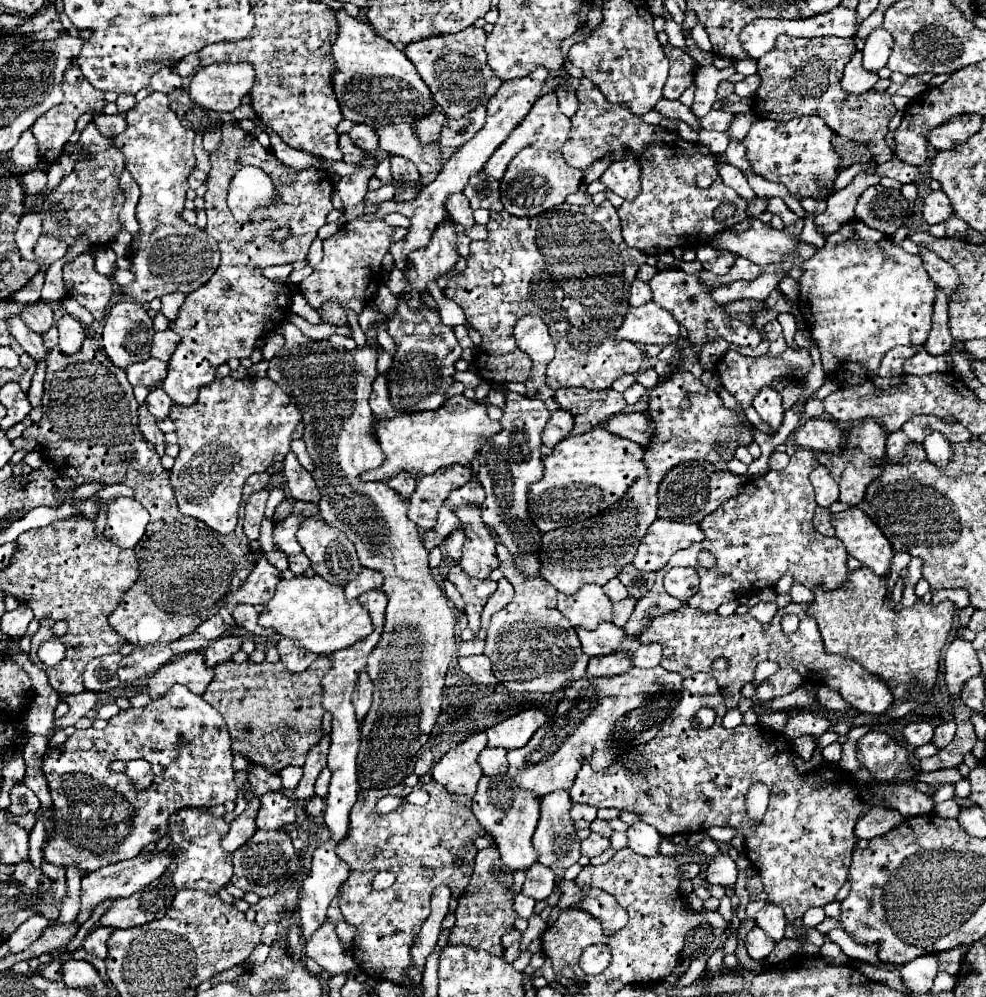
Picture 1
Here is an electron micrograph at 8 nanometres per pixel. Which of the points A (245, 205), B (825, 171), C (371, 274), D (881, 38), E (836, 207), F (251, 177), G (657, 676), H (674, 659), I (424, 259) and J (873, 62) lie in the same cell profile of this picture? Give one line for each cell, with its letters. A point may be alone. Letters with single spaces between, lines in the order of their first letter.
A F
B
C
D J
E
G
H
I

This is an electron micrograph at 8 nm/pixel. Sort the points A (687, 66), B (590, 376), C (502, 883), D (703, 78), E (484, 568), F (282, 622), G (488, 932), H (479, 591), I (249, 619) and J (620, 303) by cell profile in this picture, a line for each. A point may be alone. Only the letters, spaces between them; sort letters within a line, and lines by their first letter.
A
B J
C G
D
E
F
H
I

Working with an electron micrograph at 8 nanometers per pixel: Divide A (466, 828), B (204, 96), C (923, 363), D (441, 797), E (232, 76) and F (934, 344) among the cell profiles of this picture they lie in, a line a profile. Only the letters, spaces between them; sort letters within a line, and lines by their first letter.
A D
B E
C
F

